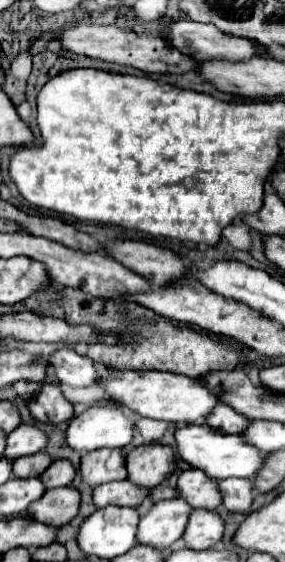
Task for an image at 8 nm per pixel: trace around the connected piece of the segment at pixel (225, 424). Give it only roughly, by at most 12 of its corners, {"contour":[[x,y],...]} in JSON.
{"contour":[[219,403],[205,425],[213,431],[243,433],[249,419]]}

